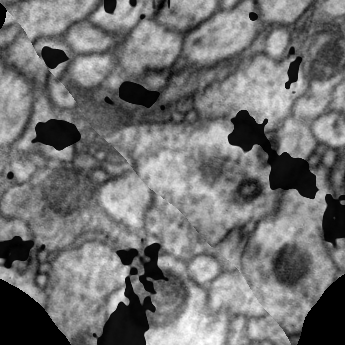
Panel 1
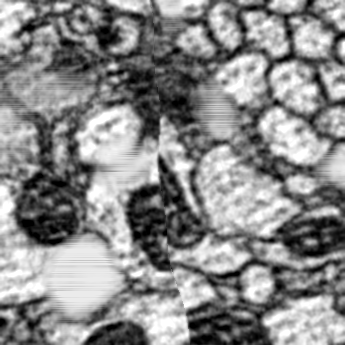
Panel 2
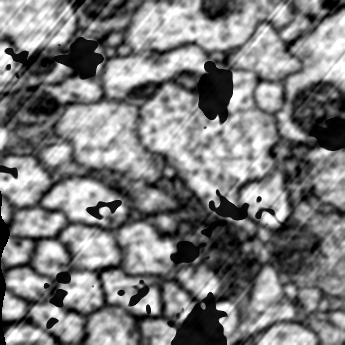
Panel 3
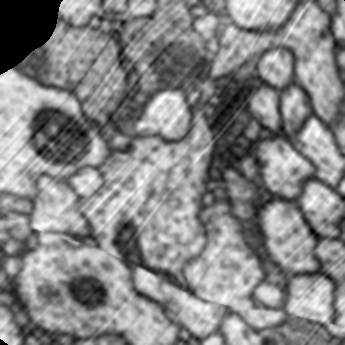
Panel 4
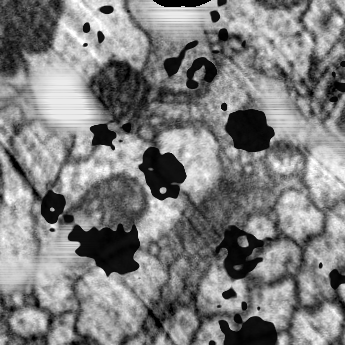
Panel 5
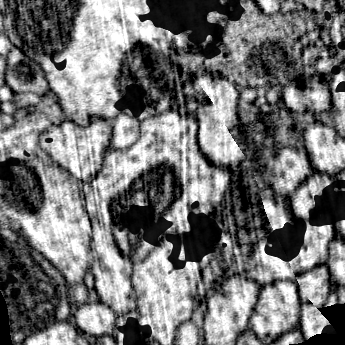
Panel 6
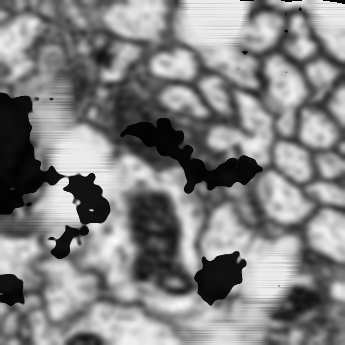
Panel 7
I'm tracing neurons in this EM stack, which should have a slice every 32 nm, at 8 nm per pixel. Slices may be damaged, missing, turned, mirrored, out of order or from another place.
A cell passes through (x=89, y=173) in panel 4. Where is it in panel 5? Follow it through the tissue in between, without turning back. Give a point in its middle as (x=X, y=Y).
(x=86, y=136)

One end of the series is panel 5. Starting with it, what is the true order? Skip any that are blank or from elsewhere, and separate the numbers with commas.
5, 2, 6, 7, 1, 3, 4

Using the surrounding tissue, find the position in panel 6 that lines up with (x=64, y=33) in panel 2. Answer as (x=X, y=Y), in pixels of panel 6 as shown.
(x=299, y=43)

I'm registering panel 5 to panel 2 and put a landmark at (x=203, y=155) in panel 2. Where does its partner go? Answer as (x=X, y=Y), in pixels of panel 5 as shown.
(x=154, y=256)

